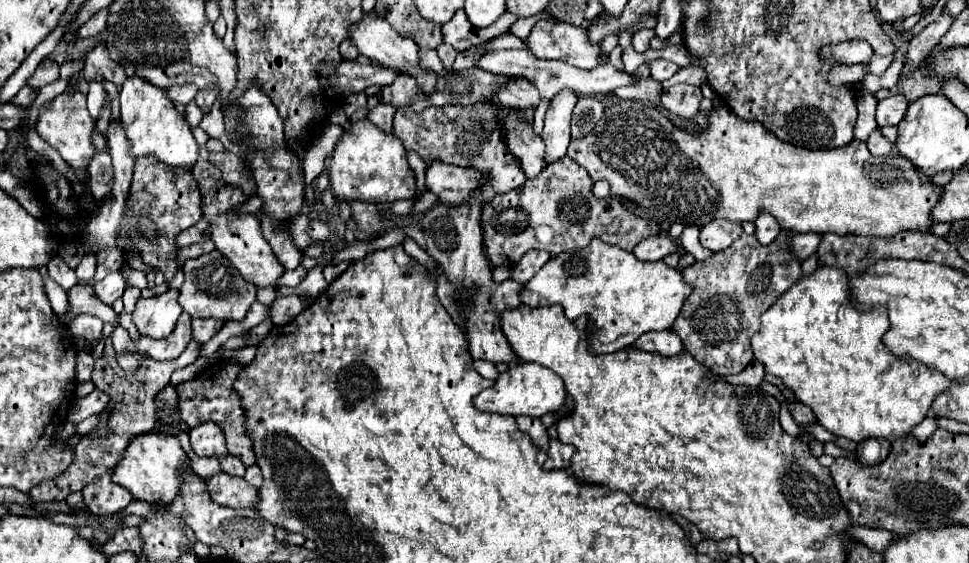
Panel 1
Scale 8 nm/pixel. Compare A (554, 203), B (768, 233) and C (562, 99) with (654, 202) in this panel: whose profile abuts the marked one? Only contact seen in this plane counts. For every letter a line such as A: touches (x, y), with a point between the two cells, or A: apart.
A: touches (635, 206)
B: touches (772, 216)
C: touches (567, 148)

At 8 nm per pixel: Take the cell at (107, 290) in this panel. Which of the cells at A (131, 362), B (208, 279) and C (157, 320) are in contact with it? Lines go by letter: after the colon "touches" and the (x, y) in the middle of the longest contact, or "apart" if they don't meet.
A: apart
B: apart
C: apart

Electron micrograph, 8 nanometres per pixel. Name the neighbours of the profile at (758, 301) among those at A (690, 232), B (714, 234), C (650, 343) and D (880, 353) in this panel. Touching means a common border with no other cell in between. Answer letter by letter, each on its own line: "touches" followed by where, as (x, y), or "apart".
A: touches (705, 258)
B: touches (729, 246)
C: touches (679, 337)
D: touches (764, 312)

